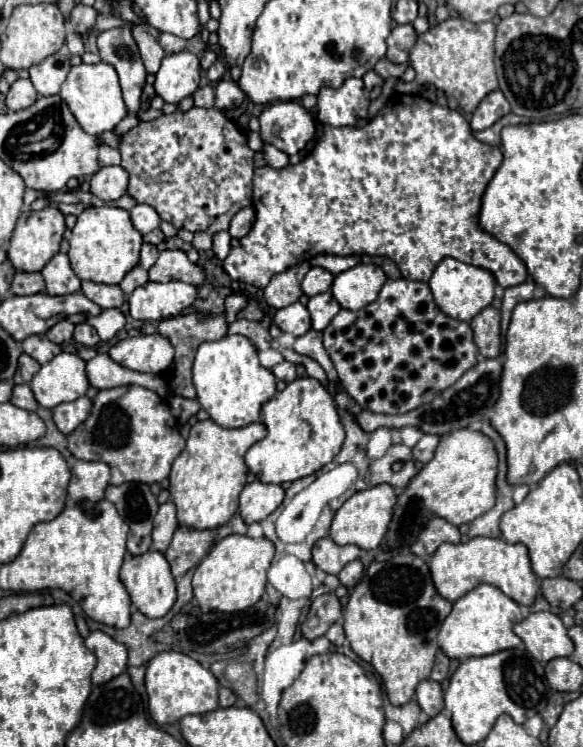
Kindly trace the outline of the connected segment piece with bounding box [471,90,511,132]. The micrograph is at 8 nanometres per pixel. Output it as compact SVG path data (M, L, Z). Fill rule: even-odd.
M495 90L495 92L489 92L481 104L477 106L477 110L473 112L473 118L471 118L471 128L477 132L477 130L485 130L489 126L493 126L501 116L509 114L509 102L505 100L503 92L501 90Z

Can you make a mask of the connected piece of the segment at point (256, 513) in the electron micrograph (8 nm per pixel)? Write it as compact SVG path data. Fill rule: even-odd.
M259 480L247 484L241 492L239 514L243 516L245 524L265 520L281 502L283 502L283 488L277 484L263 484Z

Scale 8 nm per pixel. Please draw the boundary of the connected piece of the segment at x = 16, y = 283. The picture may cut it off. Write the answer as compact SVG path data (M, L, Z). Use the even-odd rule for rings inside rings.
M17 272L11 284L11 292L17 296L31 296L45 292L45 282L39 272Z

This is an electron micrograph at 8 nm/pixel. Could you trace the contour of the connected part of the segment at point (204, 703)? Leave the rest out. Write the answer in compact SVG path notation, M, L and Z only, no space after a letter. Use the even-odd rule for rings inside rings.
M166 651L157 654L146 665L145 688L147 688L149 716L157 724L175 724L189 714L205 714L219 708L217 678L205 670L197 660L187 654Z

